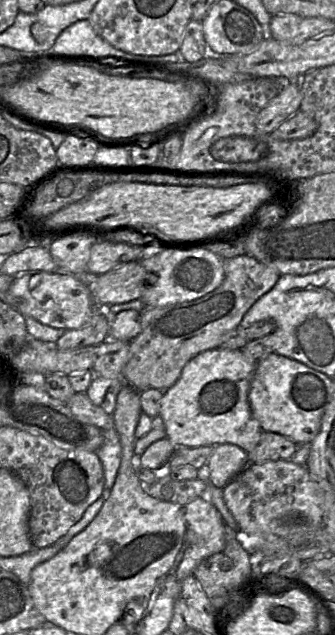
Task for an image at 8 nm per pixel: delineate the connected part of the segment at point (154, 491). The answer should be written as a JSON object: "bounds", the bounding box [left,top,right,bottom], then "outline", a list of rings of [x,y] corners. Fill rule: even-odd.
{"bounds":[142,466,208,504],"outline":[[[207,466],[198,469],[196,479],[176,481],[168,475],[168,467],[160,467],[155,471],[156,481],[153,484],[142,484],[142,490],[149,496],[169,502],[186,504],[196,498],[205,496],[208,486]]]}

